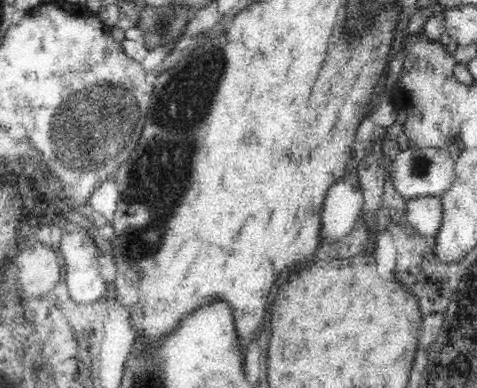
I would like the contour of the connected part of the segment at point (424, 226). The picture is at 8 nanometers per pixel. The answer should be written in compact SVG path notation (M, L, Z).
M426 197L410 200L406 204L407 223L423 237L429 238L430 242L438 236L437 230L440 228L443 218L442 200L440 197Z

